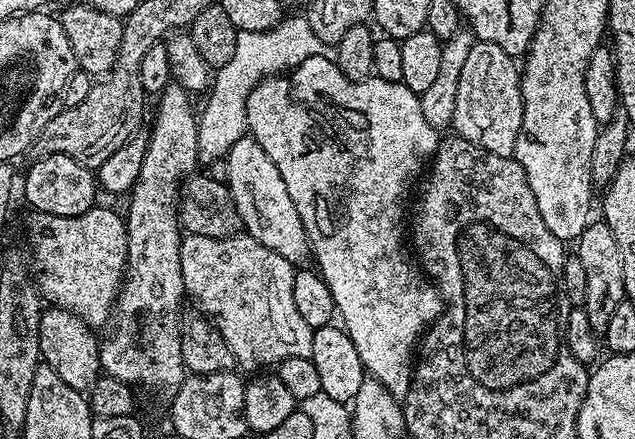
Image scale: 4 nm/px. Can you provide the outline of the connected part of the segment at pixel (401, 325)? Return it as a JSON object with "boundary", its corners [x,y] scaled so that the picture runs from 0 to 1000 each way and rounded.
{"boundary":[[[491,130],[452,169],[425,173],[414,180],[409,191],[402,194],[398,210],[392,214],[386,251],[391,271],[391,301],[406,323],[406,333],[413,333],[413,342],[419,342],[419,351],[425,351],[425,369],[431,369],[431,378],[438,378],[438,396],[444,396],[444,415],[450,415],[450,435],[457,442],[457,453],[463,460],[463,478],[469,478],[469,497],[476,497],[476,515],[485,535],[485,563],[494,585],[494,601],[496,592],[499,601],[496,608],[513,642],[513,651],[520,651],[520,670],[526,670],[534,727],[542,727],[539,745],[551,761],[551,770],[564,797],[564,815],[570,815],[573,827],[575,850],[602,879],[608,879],[608,888],[614,888],[617,902],[635,907],[649,877],[652,804],[657,800],[671,749],[693,722],[696,708],[693,663],[679,638],[665,626],[663,613],[652,599],[638,556],[639,483],[636,492],[636,462],[643,456],[643,435],[647,433],[649,417],[655,408],[658,408],[657,412],[663,408],[671,376],[687,353],[694,321],[690,296],[683,287],[677,287],[677,278],[671,278],[671,269],[665,260],[660,216],[647,210],[633,189],[622,191],[591,178],[553,182],[545,178],[545,169],[539,169],[539,159],[529,148],[528,137]]]}

